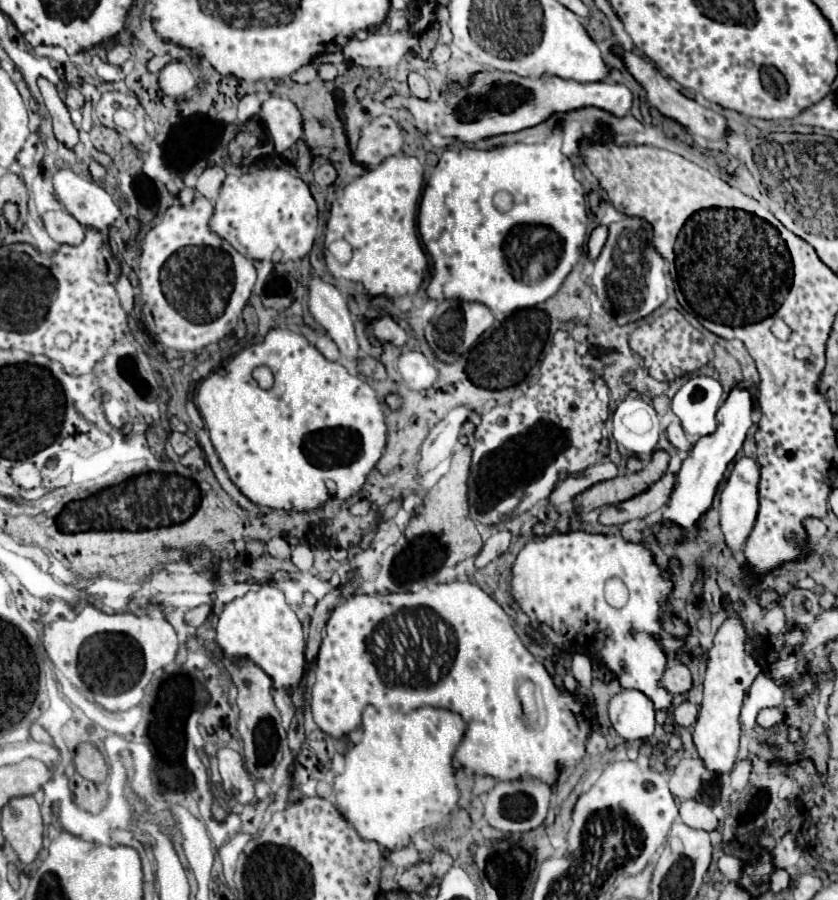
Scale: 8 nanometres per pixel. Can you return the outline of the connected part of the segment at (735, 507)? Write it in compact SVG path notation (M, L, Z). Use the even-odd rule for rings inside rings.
M743 457L735 463L727 485L721 493L721 531L725 537L727 549L735 555L745 545L745 539L749 537L753 523L757 517L759 503L757 503L757 483L759 483L759 467L753 459Z

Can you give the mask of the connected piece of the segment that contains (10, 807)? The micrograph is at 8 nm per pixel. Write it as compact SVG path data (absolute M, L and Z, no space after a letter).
M31 795L11 799L1 813L1 831L23 863L33 863L41 851L43 821Z

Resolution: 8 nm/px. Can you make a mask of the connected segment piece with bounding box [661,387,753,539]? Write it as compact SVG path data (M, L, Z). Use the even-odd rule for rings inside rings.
M735 387L727 401L723 403L723 407L719 409L717 413L717 429L715 433L711 433L709 437L701 437L691 453L683 459L681 463L681 469L677 473L677 479L675 479L675 487L673 487L673 493L669 497L669 503L663 511L663 517L661 521L669 521L669 523L677 523L683 531L687 531L687 537L693 537L697 531L699 531L699 521L701 521L701 515L705 515L709 509L711 509L711 503L713 503L713 497L717 493L717 487L727 471L727 465L735 459L737 451L741 449L743 441L745 441L745 435L747 435L747 429L753 425L751 423L751 411L753 411L753 401L751 401L751 395L749 391L743 391L739 387Z

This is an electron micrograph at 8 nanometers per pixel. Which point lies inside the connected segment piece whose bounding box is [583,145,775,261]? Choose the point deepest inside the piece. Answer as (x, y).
(665, 189)

